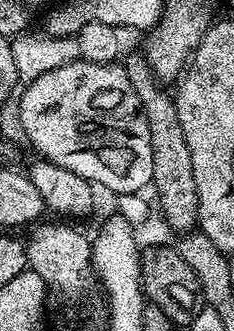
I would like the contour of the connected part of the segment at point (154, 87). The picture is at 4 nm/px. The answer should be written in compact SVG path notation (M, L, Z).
M139 53L132 54L128 59L123 59L122 65L128 73L130 84L140 101L140 110L144 114L144 121L150 128L150 144L152 145L152 180L151 185L156 186L156 198L160 201L160 214L164 222L172 230L177 230L177 235L193 233L197 229L200 220L200 209L198 208L198 184L194 184L194 163L190 161L190 148L186 148L186 136L182 132L182 124L178 120L176 104L171 93L167 94L152 74L152 69L144 61Z

